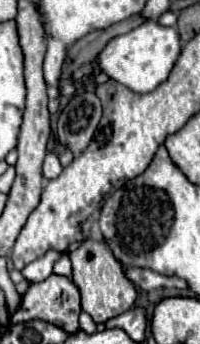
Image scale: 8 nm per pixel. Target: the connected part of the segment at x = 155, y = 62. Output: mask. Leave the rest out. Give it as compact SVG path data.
M144 22L144 24L140 24L138 28L134 28L126 34L114 36L102 48L96 62L98 62L102 72L106 72L116 82L128 86L130 90L152 92L158 84L162 84L168 78L180 50L182 50L180 36L174 28L160 26L158 22Z

